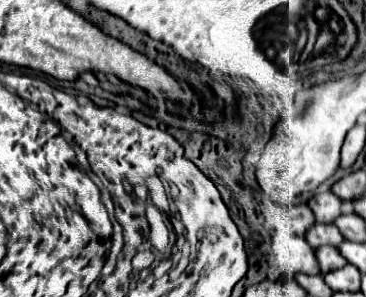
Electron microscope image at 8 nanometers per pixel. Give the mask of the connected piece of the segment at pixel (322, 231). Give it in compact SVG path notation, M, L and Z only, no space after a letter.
M314 223L314 227L306 233L306 241L310 243L310 247L322 247L322 245L334 245L338 247L344 237L340 235L336 225L322 225L322 223Z

